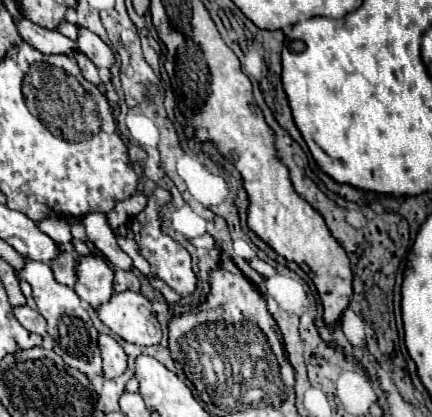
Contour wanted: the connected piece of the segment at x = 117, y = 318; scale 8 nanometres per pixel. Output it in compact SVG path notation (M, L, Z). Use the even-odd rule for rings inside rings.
M117 292L107 304L97 308L99 318L117 336L137 346L155 346L161 342L161 326L151 302L139 292Z

